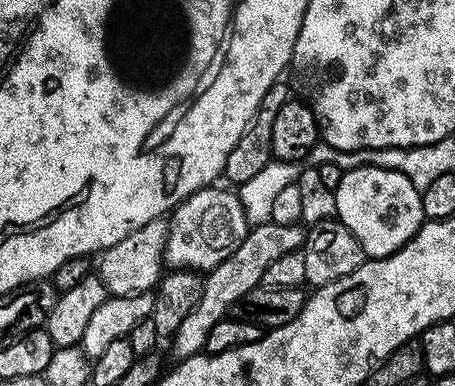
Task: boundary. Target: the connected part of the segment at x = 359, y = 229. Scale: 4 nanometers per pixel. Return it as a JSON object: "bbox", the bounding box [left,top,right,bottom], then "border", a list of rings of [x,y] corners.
{"bbox":[335,168,426,258],"border":[[[364,168],[345,170],[335,195],[337,220],[350,231],[367,258],[389,257],[400,250],[420,230],[426,218],[422,211],[421,190],[410,179],[393,169]]]}

